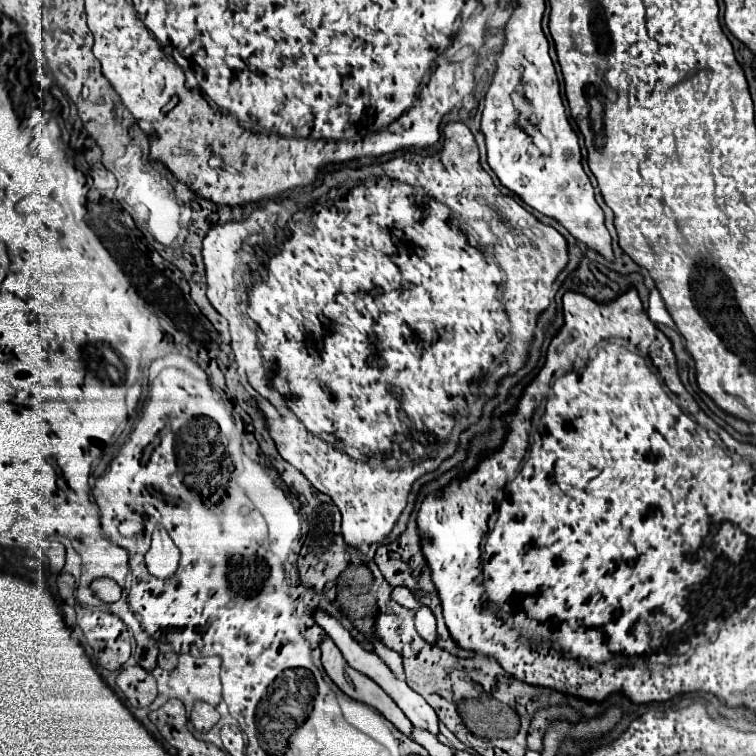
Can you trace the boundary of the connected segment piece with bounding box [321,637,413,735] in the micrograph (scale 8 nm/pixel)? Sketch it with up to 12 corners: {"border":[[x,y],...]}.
{"border":[[329,637],[321,665],[345,695],[377,709],[401,733],[409,719],[373,679],[349,667]]}

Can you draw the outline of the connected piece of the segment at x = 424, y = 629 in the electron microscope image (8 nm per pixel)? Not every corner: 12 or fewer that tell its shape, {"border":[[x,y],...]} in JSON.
{"border":[[427,607],[415,611],[417,633],[437,643],[435,617]]}

